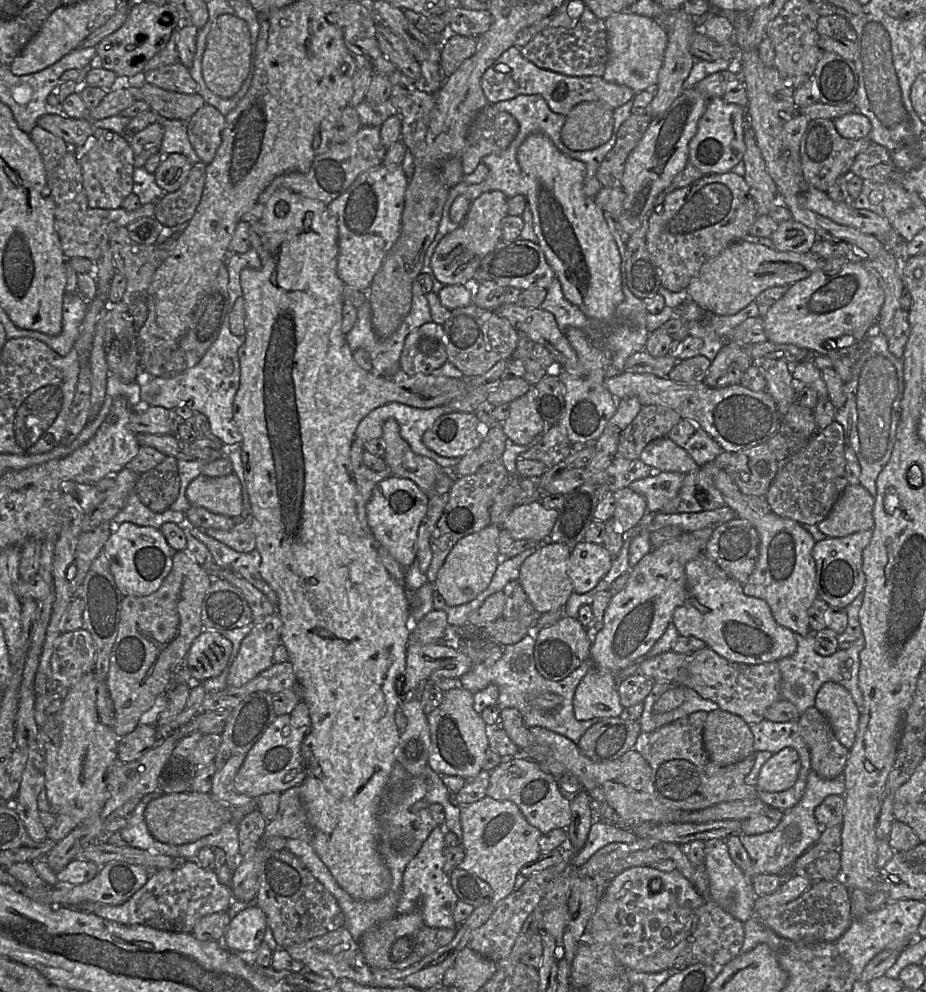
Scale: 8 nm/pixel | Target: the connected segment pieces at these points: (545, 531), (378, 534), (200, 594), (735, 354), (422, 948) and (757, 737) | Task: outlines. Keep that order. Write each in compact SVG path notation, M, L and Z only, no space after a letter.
M541 501L516 506L502 524L514 540L545 543L552 532L559 510L546 509Z
M391 475L376 484L366 503L368 526L375 540L405 570L415 561L418 550L418 529L427 512L428 502L428 495L412 480Z
M187 551L174 552L172 569L161 587L147 596L125 596L122 600L117 637L109 658L106 679L110 698L114 706L114 732L121 738L132 732L139 719L154 703L156 698L168 691L177 669L185 662L194 640L202 633L202 603L213 582L210 573Z
M735 342L725 344L707 372L704 383L711 388L741 384L742 376L754 364L749 348Z
M418 908L408 914L395 914L367 930L359 940L365 962L373 969L404 970L447 946L457 929L428 927Z
M763 719L759 723L750 724L750 729L754 736L755 752L769 751L775 754L781 751L783 748L792 747L797 751L799 755L802 768L810 768L808 773L812 771L810 752L800 734L800 725L798 720L791 720L787 722L773 722L767 719Z

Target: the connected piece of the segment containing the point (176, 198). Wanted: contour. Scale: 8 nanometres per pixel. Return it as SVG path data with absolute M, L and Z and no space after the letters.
M202 161L195 163L186 182L175 192L166 193L156 204L153 217L163 226L174 227L191 220L202 197L206 167Z

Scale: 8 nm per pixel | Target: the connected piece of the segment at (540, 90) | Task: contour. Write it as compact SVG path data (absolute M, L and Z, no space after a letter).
M512 46L483 73L481 87L489 104L510 100L519 95L541 95L549 108L567 116L578 104L584 101L605 103L615 110L633 99L636 93L628 86L606 81L603 76L567 76L551 70L539 68L521 54L521 48Z

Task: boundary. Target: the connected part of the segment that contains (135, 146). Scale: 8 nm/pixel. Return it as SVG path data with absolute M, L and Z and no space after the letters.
M155 122L129 138L134 167L143 167L152 155L160 153L163 135L163 126L159 122Z

